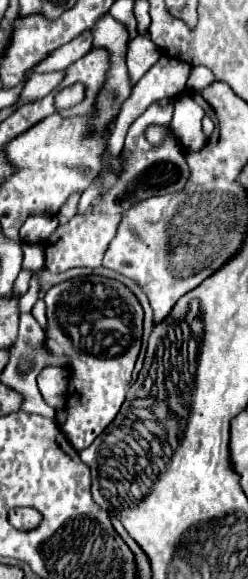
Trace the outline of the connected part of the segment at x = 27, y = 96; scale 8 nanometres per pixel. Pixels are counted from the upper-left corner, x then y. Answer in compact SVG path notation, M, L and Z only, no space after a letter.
M58 71L58 73L34 73L26 81L26 85L24 85L24 89L22 89L16 103L32 103L32 101L36 101L40 97L46 97L60 83L62 77L64 77L64 71Z

